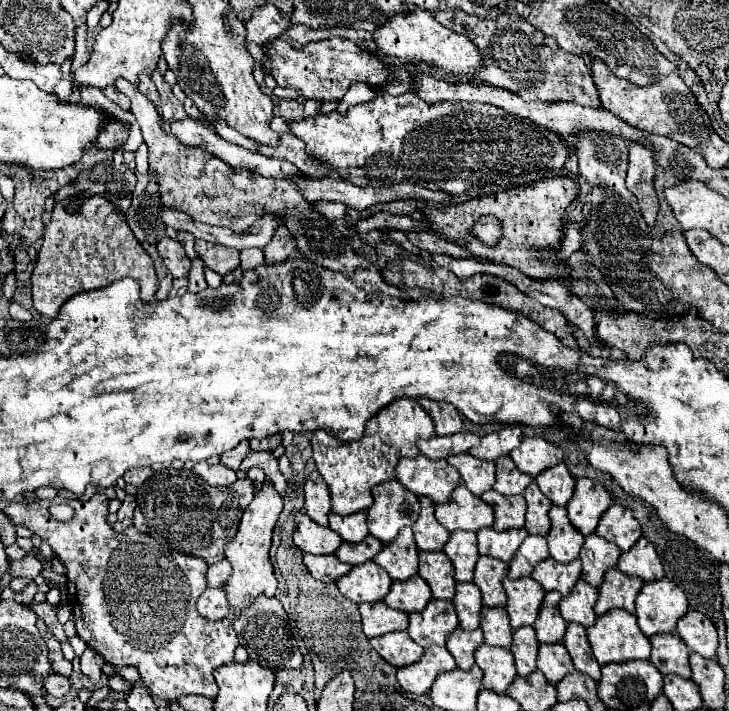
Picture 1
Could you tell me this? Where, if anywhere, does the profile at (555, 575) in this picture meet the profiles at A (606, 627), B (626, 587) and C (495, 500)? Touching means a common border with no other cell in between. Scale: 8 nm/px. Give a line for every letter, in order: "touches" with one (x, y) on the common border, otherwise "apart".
A: apart
B: apart
C: apart

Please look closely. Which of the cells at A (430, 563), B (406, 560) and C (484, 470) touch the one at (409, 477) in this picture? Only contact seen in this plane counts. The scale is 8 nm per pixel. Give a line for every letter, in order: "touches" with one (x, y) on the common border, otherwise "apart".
A: apart
B: apart
C: touches (454, 468)

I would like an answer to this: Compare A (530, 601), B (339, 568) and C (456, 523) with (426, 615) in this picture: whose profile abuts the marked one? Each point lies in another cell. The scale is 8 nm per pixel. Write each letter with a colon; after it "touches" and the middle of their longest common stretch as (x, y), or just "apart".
A: apart
B: apart
C: apart

